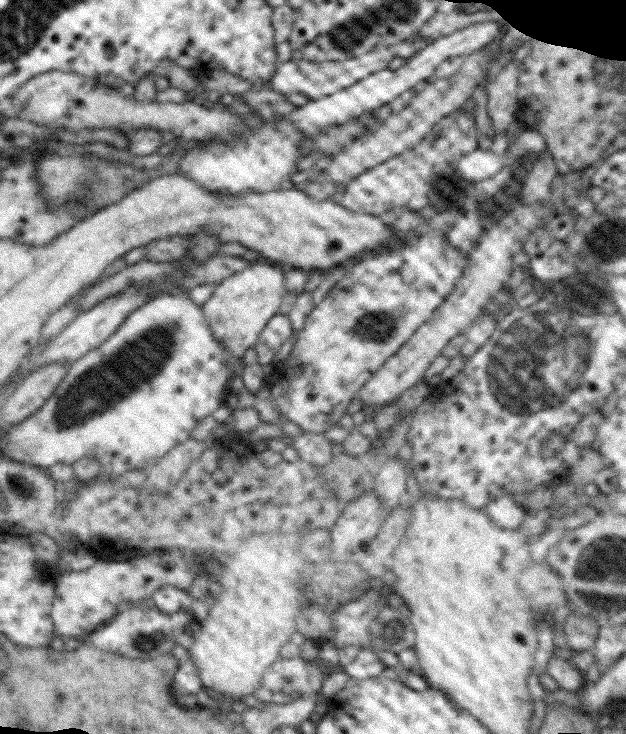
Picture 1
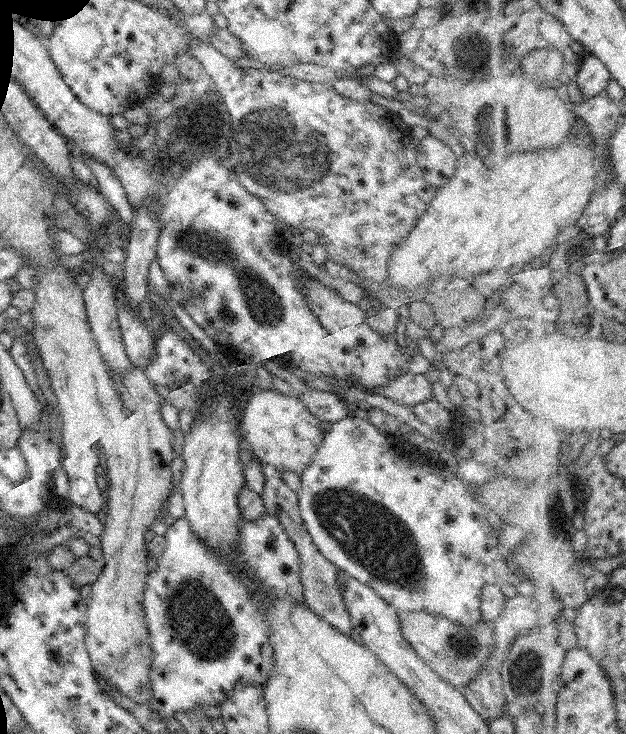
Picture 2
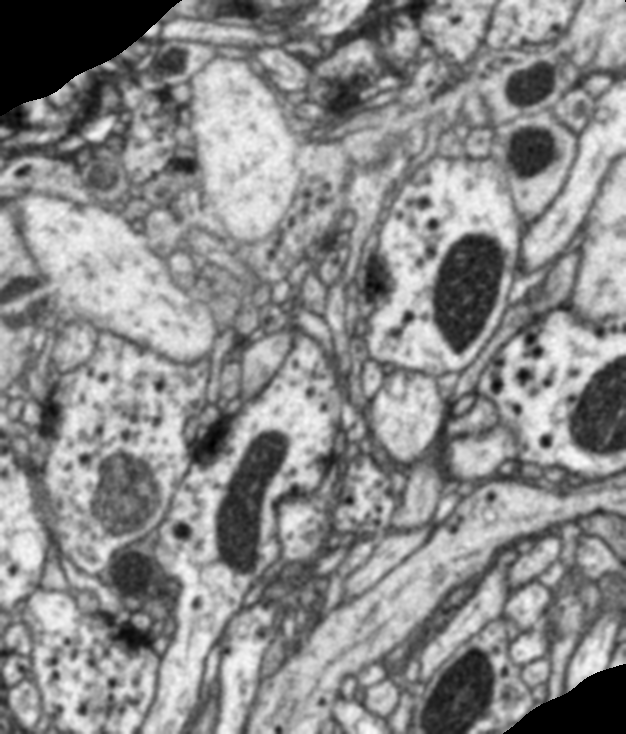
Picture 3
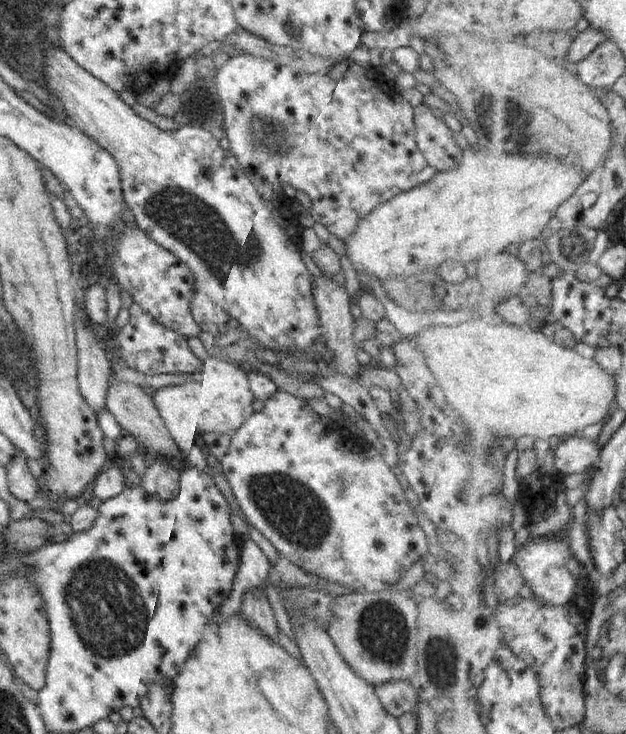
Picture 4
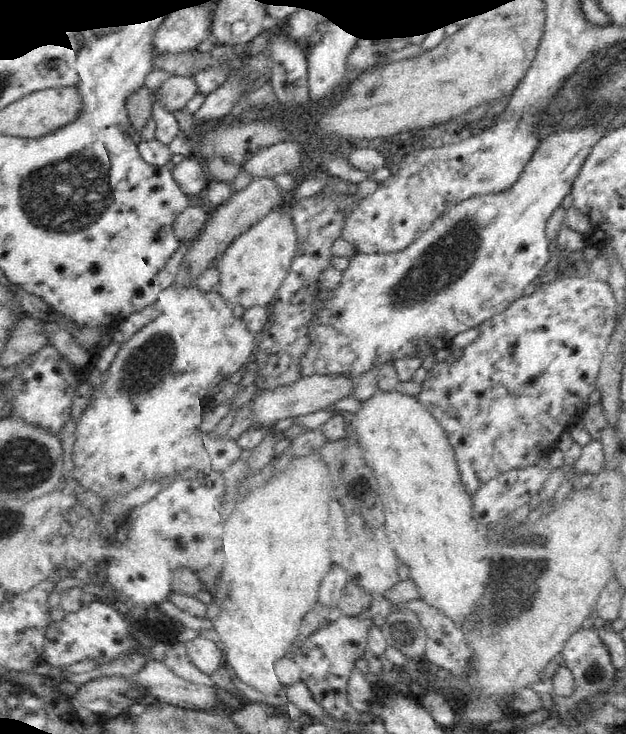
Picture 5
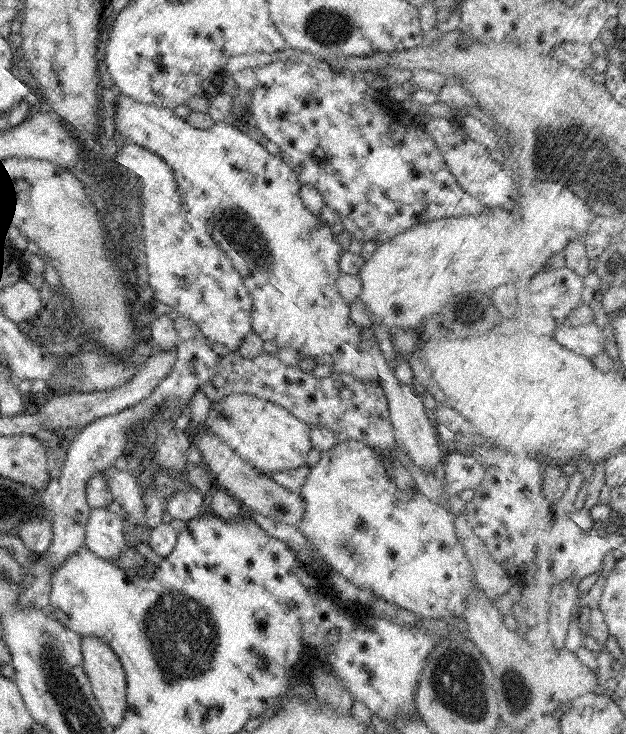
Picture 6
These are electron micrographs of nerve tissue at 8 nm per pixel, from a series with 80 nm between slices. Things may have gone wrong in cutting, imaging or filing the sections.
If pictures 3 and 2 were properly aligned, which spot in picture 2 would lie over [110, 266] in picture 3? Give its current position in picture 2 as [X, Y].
[494, 227]

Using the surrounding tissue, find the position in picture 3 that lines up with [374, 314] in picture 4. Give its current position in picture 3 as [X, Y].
[257, 312]

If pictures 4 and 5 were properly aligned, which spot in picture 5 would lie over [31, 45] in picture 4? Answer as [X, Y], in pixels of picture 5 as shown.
[623, 92]

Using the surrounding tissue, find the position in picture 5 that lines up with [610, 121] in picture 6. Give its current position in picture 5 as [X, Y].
[546, 634]

